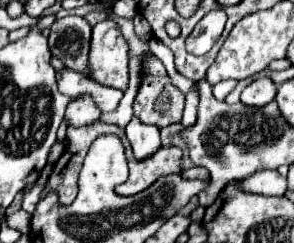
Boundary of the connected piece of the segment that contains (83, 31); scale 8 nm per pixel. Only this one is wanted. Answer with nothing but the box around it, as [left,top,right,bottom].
[48,16,92,72]

